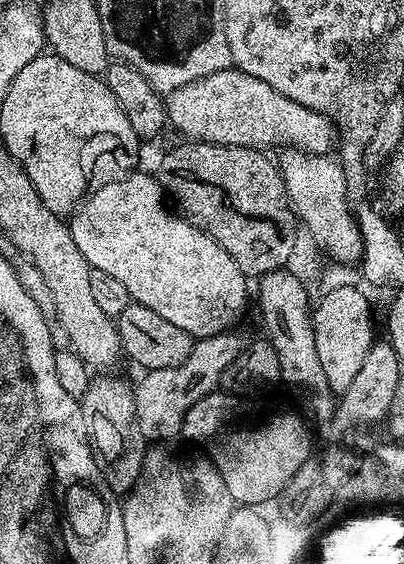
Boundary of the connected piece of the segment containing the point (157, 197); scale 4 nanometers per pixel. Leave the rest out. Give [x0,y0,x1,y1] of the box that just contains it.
[68,170,249,338]

